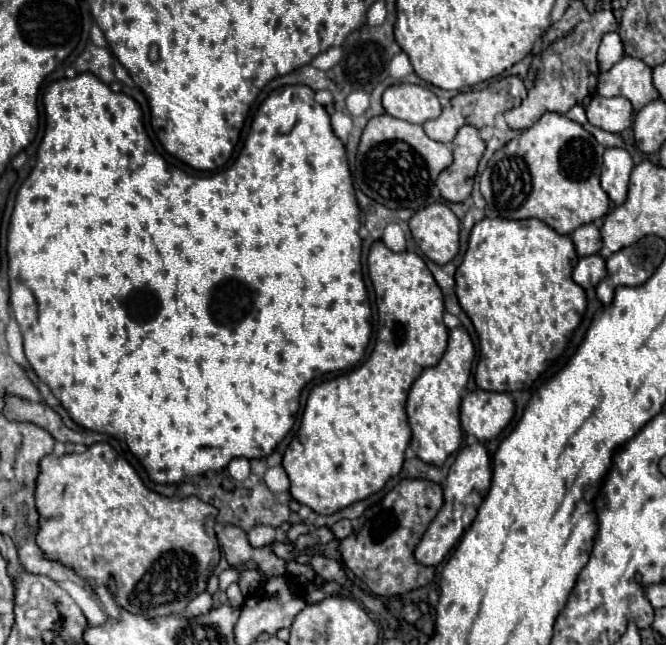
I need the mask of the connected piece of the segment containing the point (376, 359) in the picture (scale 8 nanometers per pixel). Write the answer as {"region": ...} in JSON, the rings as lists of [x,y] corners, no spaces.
{"region":[[[374,241],[368,253],[368,273],[376,291],[376,307],[380,315],[376,347],[366,363],[350,373],[324,381],[310,391],[302,425],[282,459],[284,471],[288,467],[290,495],[320,515],[332,515],[372,493],[378,493],[390,477],[400,473],[404,451],[410,443],[410,425],[404,411],[408,391],[424,369],[434,367],[442,359],[448,343],[448,327],[442,321],[442,291],[422,257],[410,251],[394,253],[382,241]]]}

